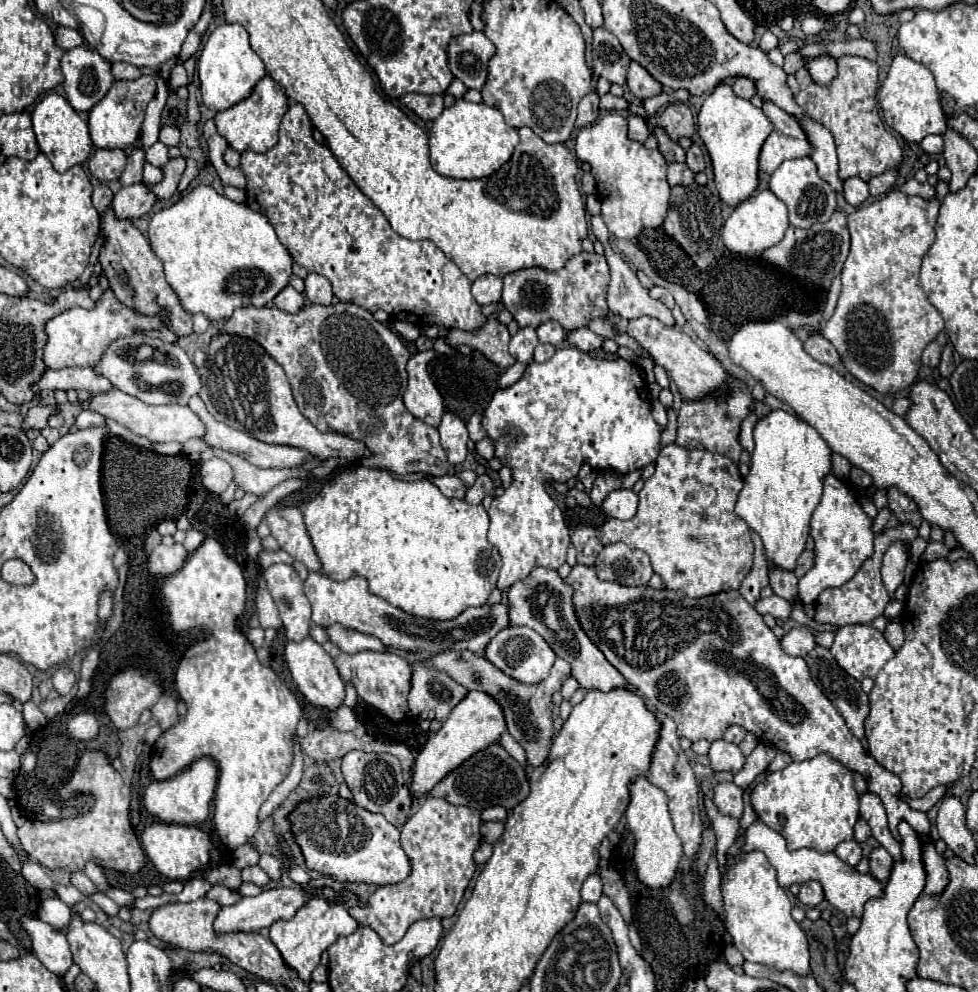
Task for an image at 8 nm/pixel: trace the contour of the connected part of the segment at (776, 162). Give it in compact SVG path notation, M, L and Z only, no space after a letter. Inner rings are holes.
M764 102L764 114L774 124L774 132L766 138L760 152L760 170L772 174L784 160L804 158L810 154L810 144L806 142L806 134L790 114L774 106L772 102Z

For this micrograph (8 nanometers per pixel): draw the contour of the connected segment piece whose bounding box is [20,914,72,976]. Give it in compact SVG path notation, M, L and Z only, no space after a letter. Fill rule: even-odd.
M24 914L20 918L20 926L30 934L32 950L38 956L38 960L50 972L60 976L66 974L66 970L72 966L72 954L64 938L64 932L30 914Z

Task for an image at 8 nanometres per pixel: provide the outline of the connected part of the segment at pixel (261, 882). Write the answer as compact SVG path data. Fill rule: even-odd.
M246 866L242 870L242 880L244 882L254 882L258 886L266 886L270 878L268 878L268 874L260 866Z

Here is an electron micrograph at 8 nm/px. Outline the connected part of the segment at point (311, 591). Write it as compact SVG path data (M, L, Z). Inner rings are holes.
M310 572L308 580L304 582L304 594L312 604L312 622L318 626L330 626L330 624L344 624L346 628L358 630L362 634L370 634L378 640L382 640L388 648L396 650L428 650L428 652L442 652L442 650L470 650L470 652L482 652L486 642L494 638L500 630L510 626L510 606L508 604L484 604L478 608L466 608L460 616L454 620L426 620L412 614L406 614L404 610L388 604L386 600L374 596L368 592L368 584L364 578L350 578L344 582L330 580L326 574Z

